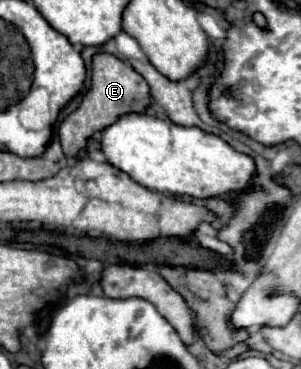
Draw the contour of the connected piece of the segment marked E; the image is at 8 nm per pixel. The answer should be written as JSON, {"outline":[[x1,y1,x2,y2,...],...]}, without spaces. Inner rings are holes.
{"outline":[[99,52,93,56,93,74,91,74,91,88,85,92,79,108,71,112,63,122,59,124,59,140,67,154,77,154,83,150,87,138,91,138,93,132,103,130,105,126,113,124,121,114,127,112,145,112,151,104,149,86,143,80,141,74,133,70,133,66,125,64,113,54]]}

